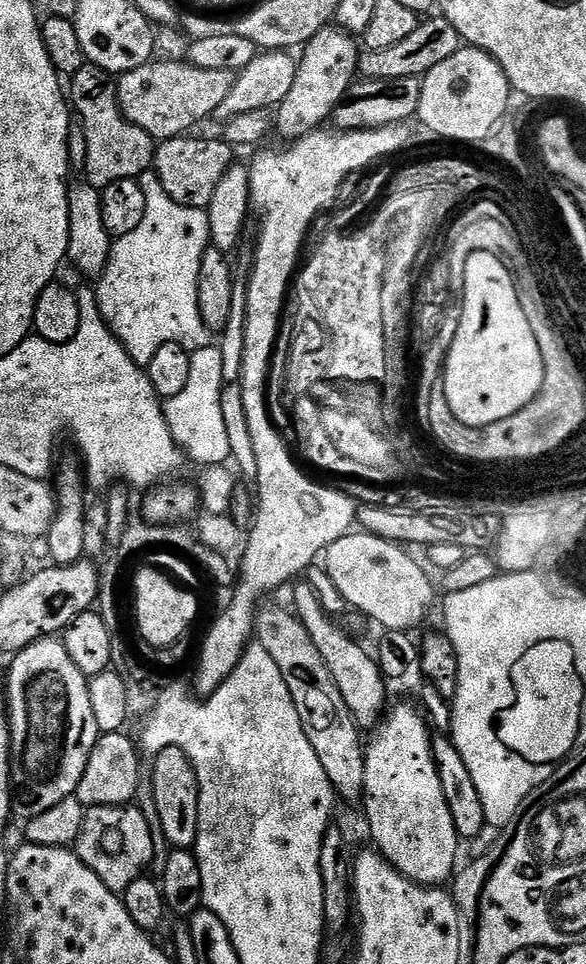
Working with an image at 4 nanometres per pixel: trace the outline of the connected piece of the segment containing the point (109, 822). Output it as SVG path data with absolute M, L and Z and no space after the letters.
M106 806L89 808L84 813L82 834L76 839L74 851L82 863L114 893L123 894L130 882L141 879L156 856L156 844L152 841L152 828L136 806Z

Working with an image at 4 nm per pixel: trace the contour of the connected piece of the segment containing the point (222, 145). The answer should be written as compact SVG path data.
M185 134L175 136L169 140L162 140L156 146L156 158L154 171L158 182L162 182L162 190L178 206L190 206L191 208L203 208L210 206L210 198L214 198L214 190L221 180L222 174L230 170L234 162L234 149L227 140L195 140L195 135Z

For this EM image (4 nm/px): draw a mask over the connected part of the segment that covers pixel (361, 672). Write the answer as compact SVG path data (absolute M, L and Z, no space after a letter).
M307 582L297 583L296 586L297 588L292 592L291 607L302 622L302 626L306 626L314 647L322 653L322 658L326 658L326 666L330 674L334 674L334 683L342 692L342 699L346 701L346 706L350 706L350 714L354 714L361 729L375 728L380 723L386 705L389 703L387 702L389 685L380 672L377 657L371 651L368 653L358 641L351 640L347 636L349 633L335 624L337 621L323 609L322 603Z

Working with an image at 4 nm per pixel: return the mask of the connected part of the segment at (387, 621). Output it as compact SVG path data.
M353 530L338 538L338 542L322 553L322 567L328 572L330 581L334 582L349 609L355 610L361 617L369 616L374 623L381 624L381 629L408 632L427 618L428 607L432 604L432 584L427 574L420 569L419 562L404 552L407 551L401 545L392 544L363 530Z

